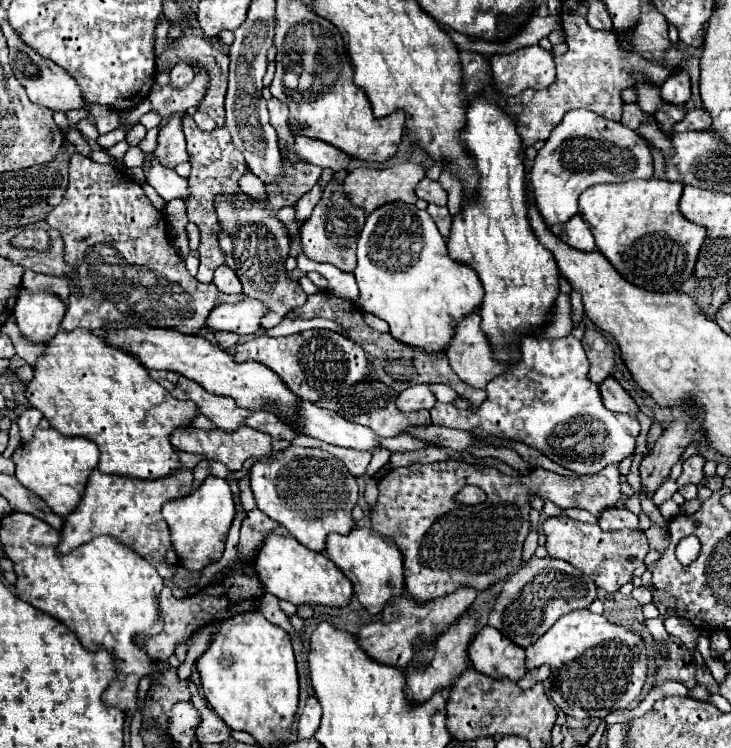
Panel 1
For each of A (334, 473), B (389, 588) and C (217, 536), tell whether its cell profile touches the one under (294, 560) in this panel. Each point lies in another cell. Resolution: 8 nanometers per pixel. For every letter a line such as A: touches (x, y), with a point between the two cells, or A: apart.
A: touches (305, 545)
B: touches (341, 571)
C: apart

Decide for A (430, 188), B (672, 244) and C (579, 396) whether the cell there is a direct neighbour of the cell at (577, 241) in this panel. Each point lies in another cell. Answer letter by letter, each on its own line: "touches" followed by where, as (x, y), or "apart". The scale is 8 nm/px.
A: apart
B: touches (589, 229)
C: apart

